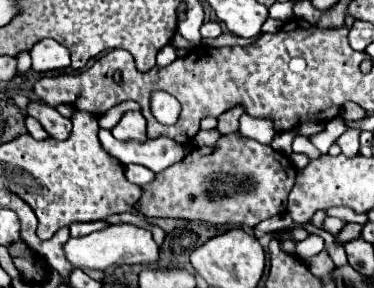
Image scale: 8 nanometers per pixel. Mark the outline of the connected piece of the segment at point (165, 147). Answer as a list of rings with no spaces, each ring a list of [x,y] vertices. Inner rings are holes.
[[[100,129],[98,133],[102,147],[116,157],[120,163],[140,163],[148,167],[154,173],[160,173],[168,169],[170,165],[178,163],[180,159],[186,157],[188,149],[184,145],[176,145],[166,137],[160,139],[150,139],[148,143],[136,143],[136,141],[118,141],[108,129]]]

